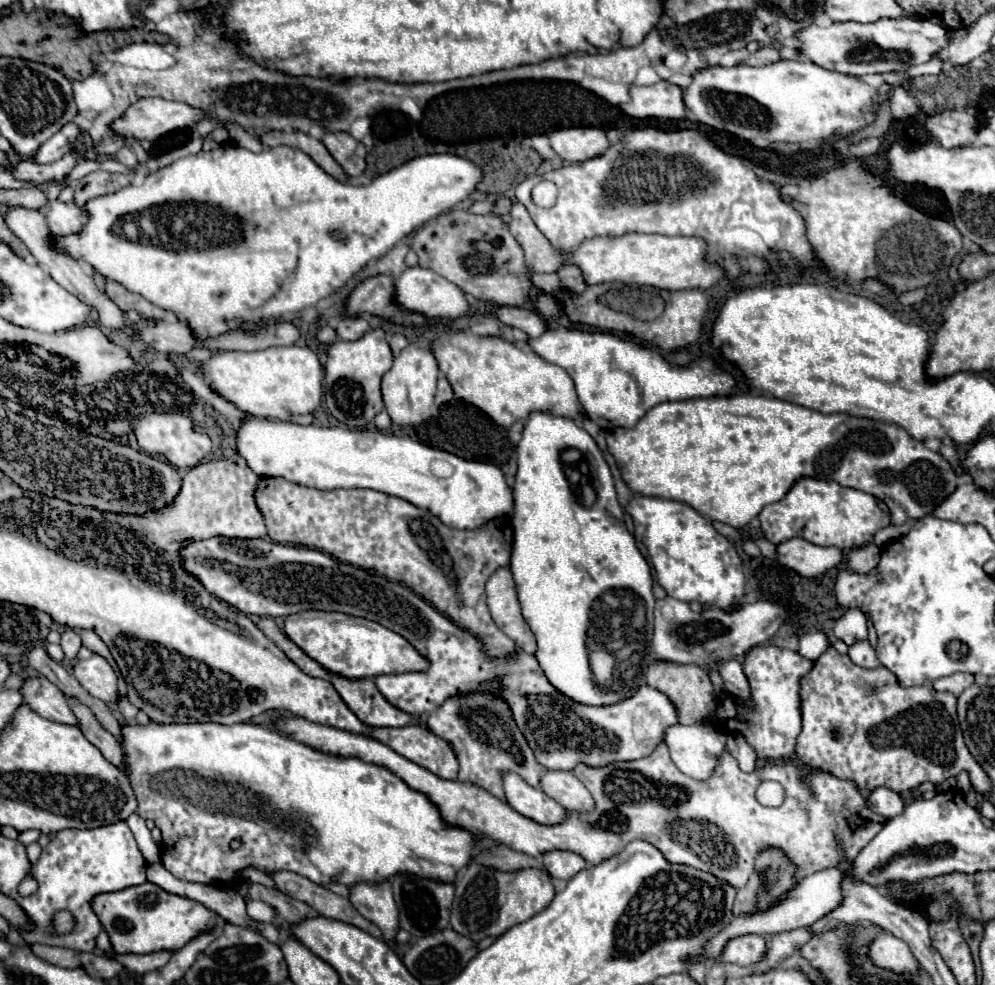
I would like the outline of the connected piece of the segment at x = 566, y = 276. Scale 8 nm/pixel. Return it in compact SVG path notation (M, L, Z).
M562 264L558 268L558 278L560 278L560 284L564 288L564 292L584 292L586 290L586 280L580 272L580 268L576 264Z

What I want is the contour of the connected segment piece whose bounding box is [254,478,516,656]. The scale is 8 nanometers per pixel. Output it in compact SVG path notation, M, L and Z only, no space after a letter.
M260 478L254 498L256 498L258 510L262 512L262 516L266 520L268 536L274 542L316 548L316 550L322 550L322 552L334 556L336 560L340 560L344 564L352 564L352 566L358 566L364 570L376 570L380 576L400 582L400 584L408 586L410 590L414 590L416 594L420 594L436 610L440 610L442 614L452 618L452 622L456 622L458 626L472 630L474 636L478 636L482 640L484 648L492 656L506 656L506 654L516 652L514 642L502 630L498 630L498 626L492 622L492 616L486 606L486 590L484 590L484 584L488 582L492 572L510 564L512 522L508 516L494 518L486 526L480 526L476 530L456 530L456 528L448 528L446 524L442 524L428 510L422 510L398 496L390 496L390 494L376 492L376 490L362 490L362 488L322 492L322 490L286 482L284 478Z

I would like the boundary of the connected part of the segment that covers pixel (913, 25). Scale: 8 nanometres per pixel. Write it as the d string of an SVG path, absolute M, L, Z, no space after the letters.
M882 18L878 22L860 24L860 22L834 22L826 28L808 26L798 32L798 40L804 44L800 52L814 64L844 72L850 76L862 74L888 74L888 72L906 72L910 64L924 64L932 60L948 44L948 30L940 24L932 24L924 18Z

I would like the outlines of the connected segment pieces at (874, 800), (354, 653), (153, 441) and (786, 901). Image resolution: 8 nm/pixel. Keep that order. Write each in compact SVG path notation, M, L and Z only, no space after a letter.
M874 788L866 796L866 800L868 800L868 808L872 808L872 812L886 816L886 818L894 818L904 810L902 798L888 788Z
M306 610L284 620L284 632L294 640L310 658L320 662L326 670L342 674L346 678L374 678L380 674L400 674L400 672L418 672L428 668L428 660L420 656L408 640L400 634L370 622L364 618L336 614L336 612L318 612Z
M150 414L138 420L138 424L134 424L134 434L140 450L146 454L162 454L170 464L174 464L176 468L194 468L196 464L200 464L204 460L204 456L210 452L212 442L208 438L208 434L194 430L192 420L186 414Z
M826 868L826 870L814 872L812 876L802 878L794 890L784 894L778 906L774 906L766 912L760 912L760 914L746 914L746 916L734 918L730 926L726 926L716 938L712 938L706 944L706 956L708 958L720 956L726 942L734 936L740 936L740 934L780 934L780 932L802 928L802 926L810 928L818 918L822 918L830 910L834 910L840 904L840 900L842 900L842 896L840 896L840 870L838 868Z

